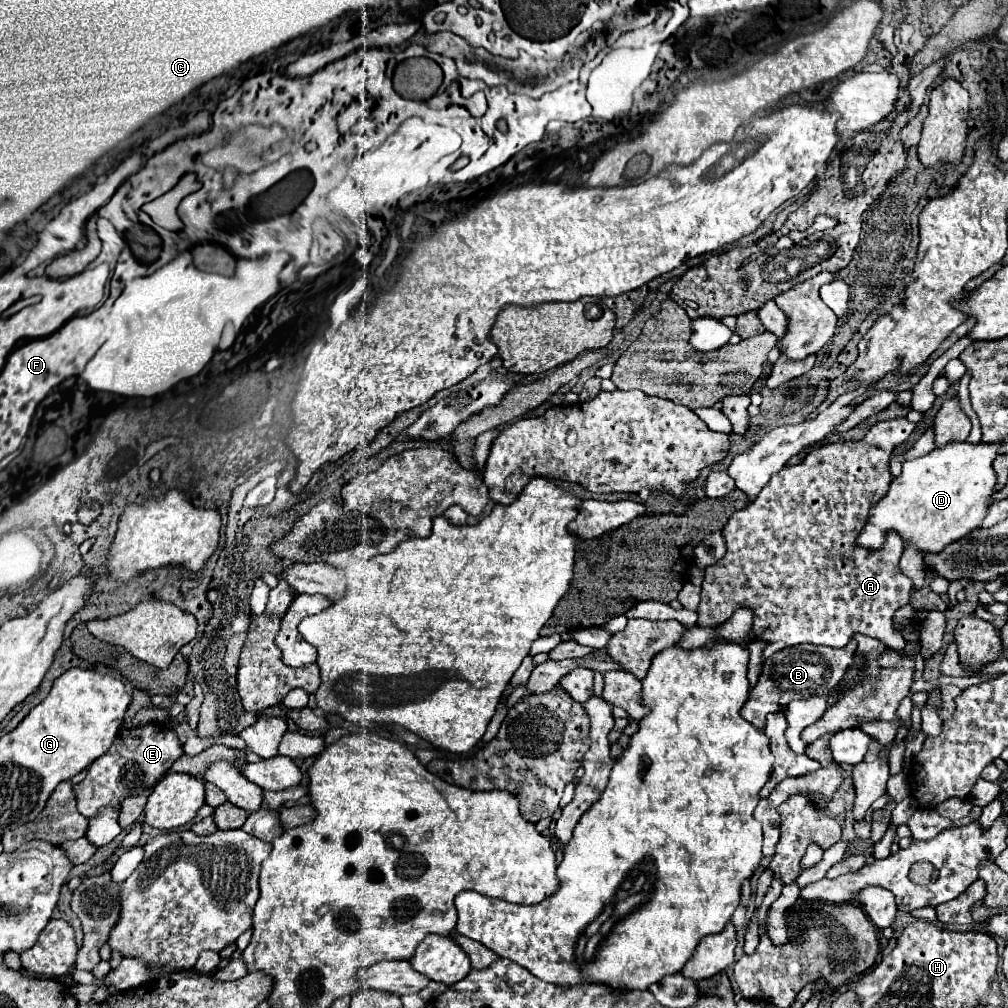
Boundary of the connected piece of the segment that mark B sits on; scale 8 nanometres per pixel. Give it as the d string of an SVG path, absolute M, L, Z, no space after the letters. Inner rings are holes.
M851 640L845 648L801 644L801 646L775 652L771 658L765 660L759 682L751 690L745 706L741 708L741 716L753 726L763 730L767 714L783 712L791 700L801 700L801 698L811 698L811 696L829 696L831 688L839 684L847 668L853 664L855 650L857 650L857 642Z

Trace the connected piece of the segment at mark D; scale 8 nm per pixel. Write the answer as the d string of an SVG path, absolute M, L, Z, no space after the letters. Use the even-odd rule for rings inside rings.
M951 442L945 448L933 450L923 458L903 464L903 474L893 478L887 496L871 508L869 520L857 536L857 546L865 550L877 550L885 544L885 534L895 530L905 546L913 544L923 556L939 554L947 544L967 536L975 530L987 514L997 476L993 460L999 444L977 446L969 442Z

